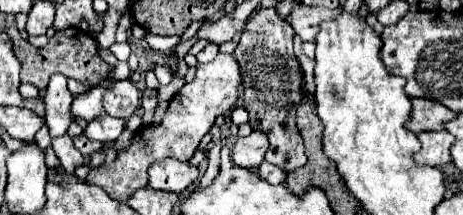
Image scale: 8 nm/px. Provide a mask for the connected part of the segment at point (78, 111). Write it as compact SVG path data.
M93 88L93 90L77 96L71 104L71 116L83 118L83 120L89 122L89 118L103 114L103 110L101 110L101 90L103 88Z

